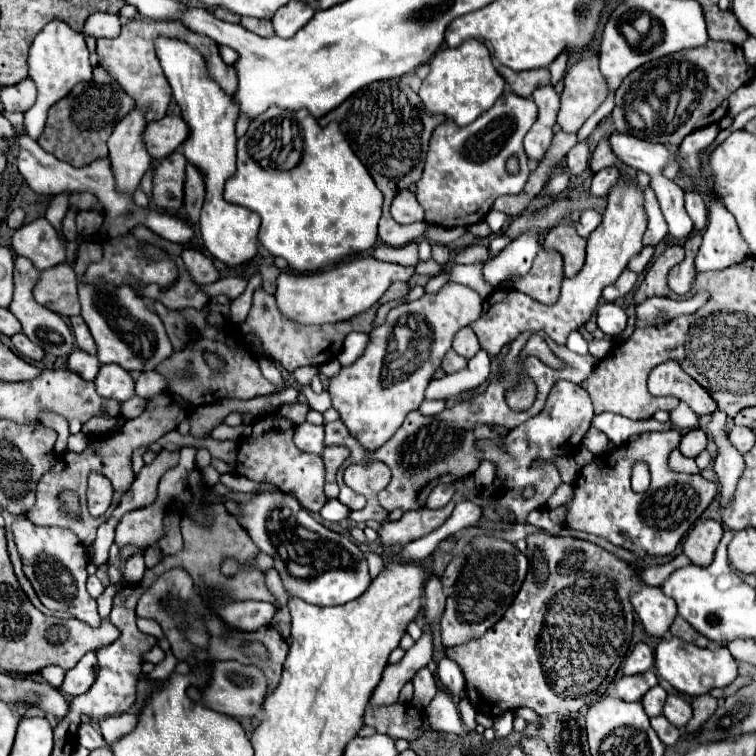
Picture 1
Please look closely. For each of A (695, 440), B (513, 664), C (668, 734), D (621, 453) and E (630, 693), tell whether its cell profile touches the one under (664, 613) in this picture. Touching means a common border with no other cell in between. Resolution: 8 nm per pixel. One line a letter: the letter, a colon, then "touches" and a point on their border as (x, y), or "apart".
A: apart
B: touches (630, 597)
C: apart
D: apart
E: apart

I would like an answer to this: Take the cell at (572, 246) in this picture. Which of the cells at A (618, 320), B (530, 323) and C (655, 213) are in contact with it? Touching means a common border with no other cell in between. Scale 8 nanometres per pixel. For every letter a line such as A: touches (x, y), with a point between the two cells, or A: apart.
A: apart
B: touches (583, 264)
C: apart

